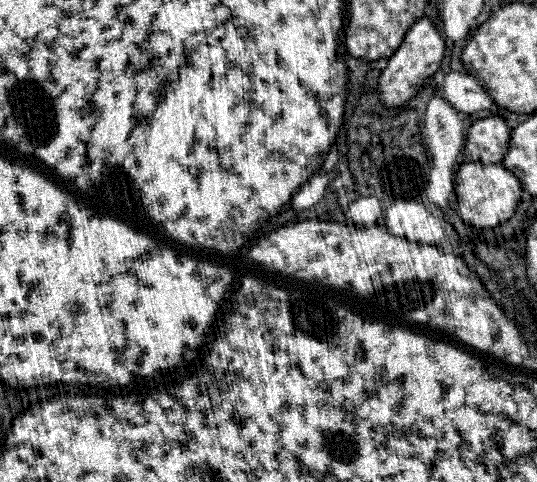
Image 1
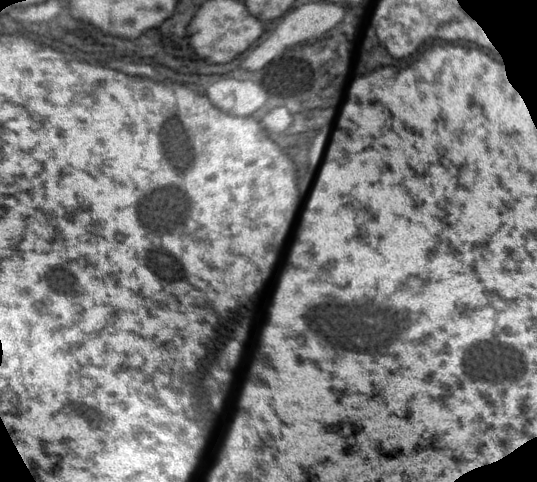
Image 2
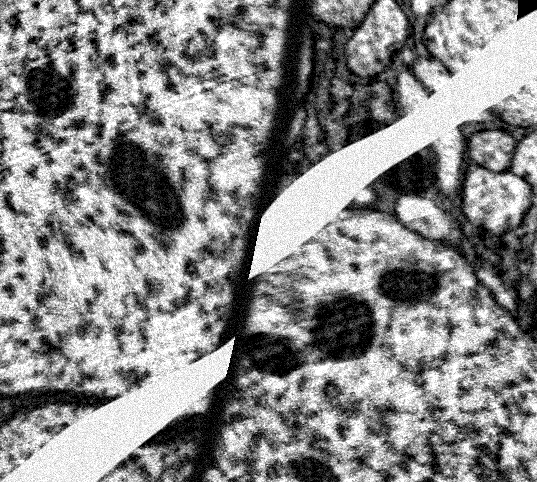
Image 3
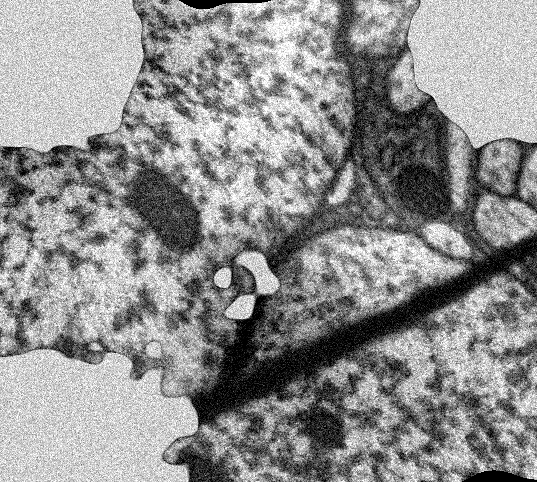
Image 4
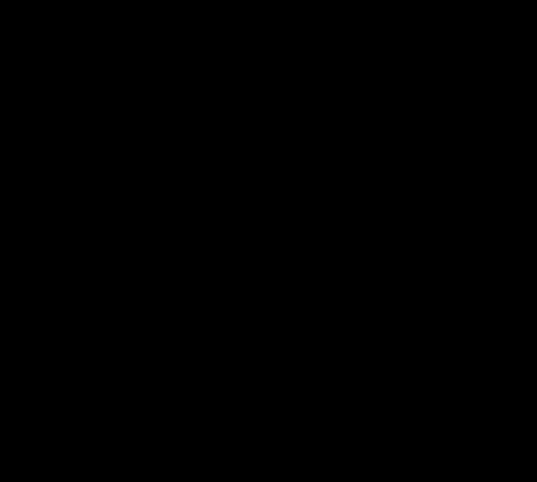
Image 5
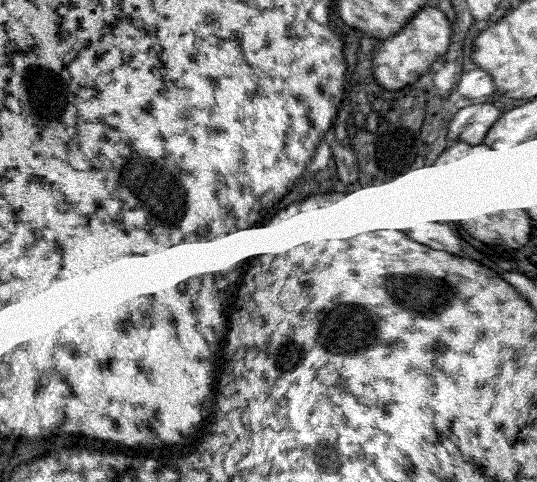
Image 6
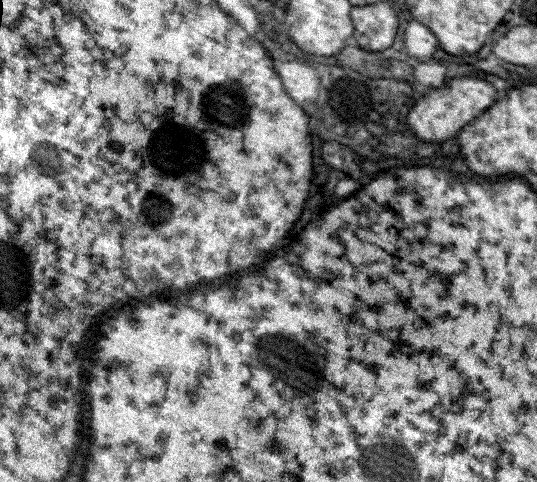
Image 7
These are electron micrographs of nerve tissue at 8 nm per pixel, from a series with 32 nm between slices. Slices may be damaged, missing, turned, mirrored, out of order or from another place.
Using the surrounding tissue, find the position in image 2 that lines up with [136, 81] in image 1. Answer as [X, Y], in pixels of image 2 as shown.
[457, 267]

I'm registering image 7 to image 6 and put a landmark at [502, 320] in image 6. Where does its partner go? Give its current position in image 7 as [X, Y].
[210, 38]

